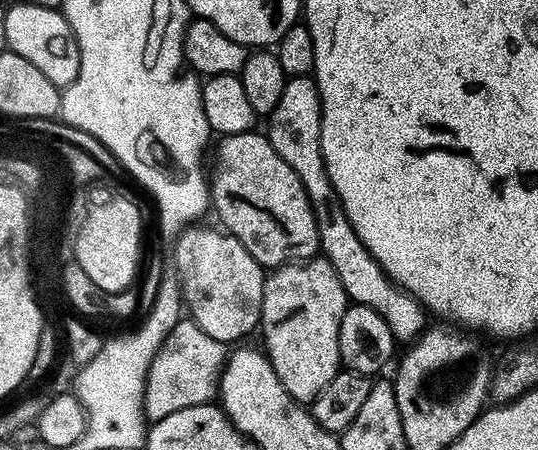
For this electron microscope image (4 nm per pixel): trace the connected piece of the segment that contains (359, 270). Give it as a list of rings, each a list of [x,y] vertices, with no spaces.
[[[309,76],[289,78],[279,102],[267,117],[267,123],[270,144],[275,148],[275,152],[279,152],[279,156],[283,156],[283,160],[287,160],[287,164],[295,171],[295,176],[299,176],[307,192],[311,212],[319,228],[320,253],[335,268],[335,276],[339,276],[339,284],[343,284],[350,303],[375,308],[375,312],[379,312],[379,316],[387,320],[387,328],[391,328],[398,343],[413,342],[427,328],[427,311],[418,298],[412,298],[409,293],[395,285],[383,272],[383,268],[379,268],[375,256],[371,256],[363,240],[355,236],[355,228],[351,228],[347,212],[343,212],[343,204],[327,176],[321,151],[321,97],[316,81]]]

